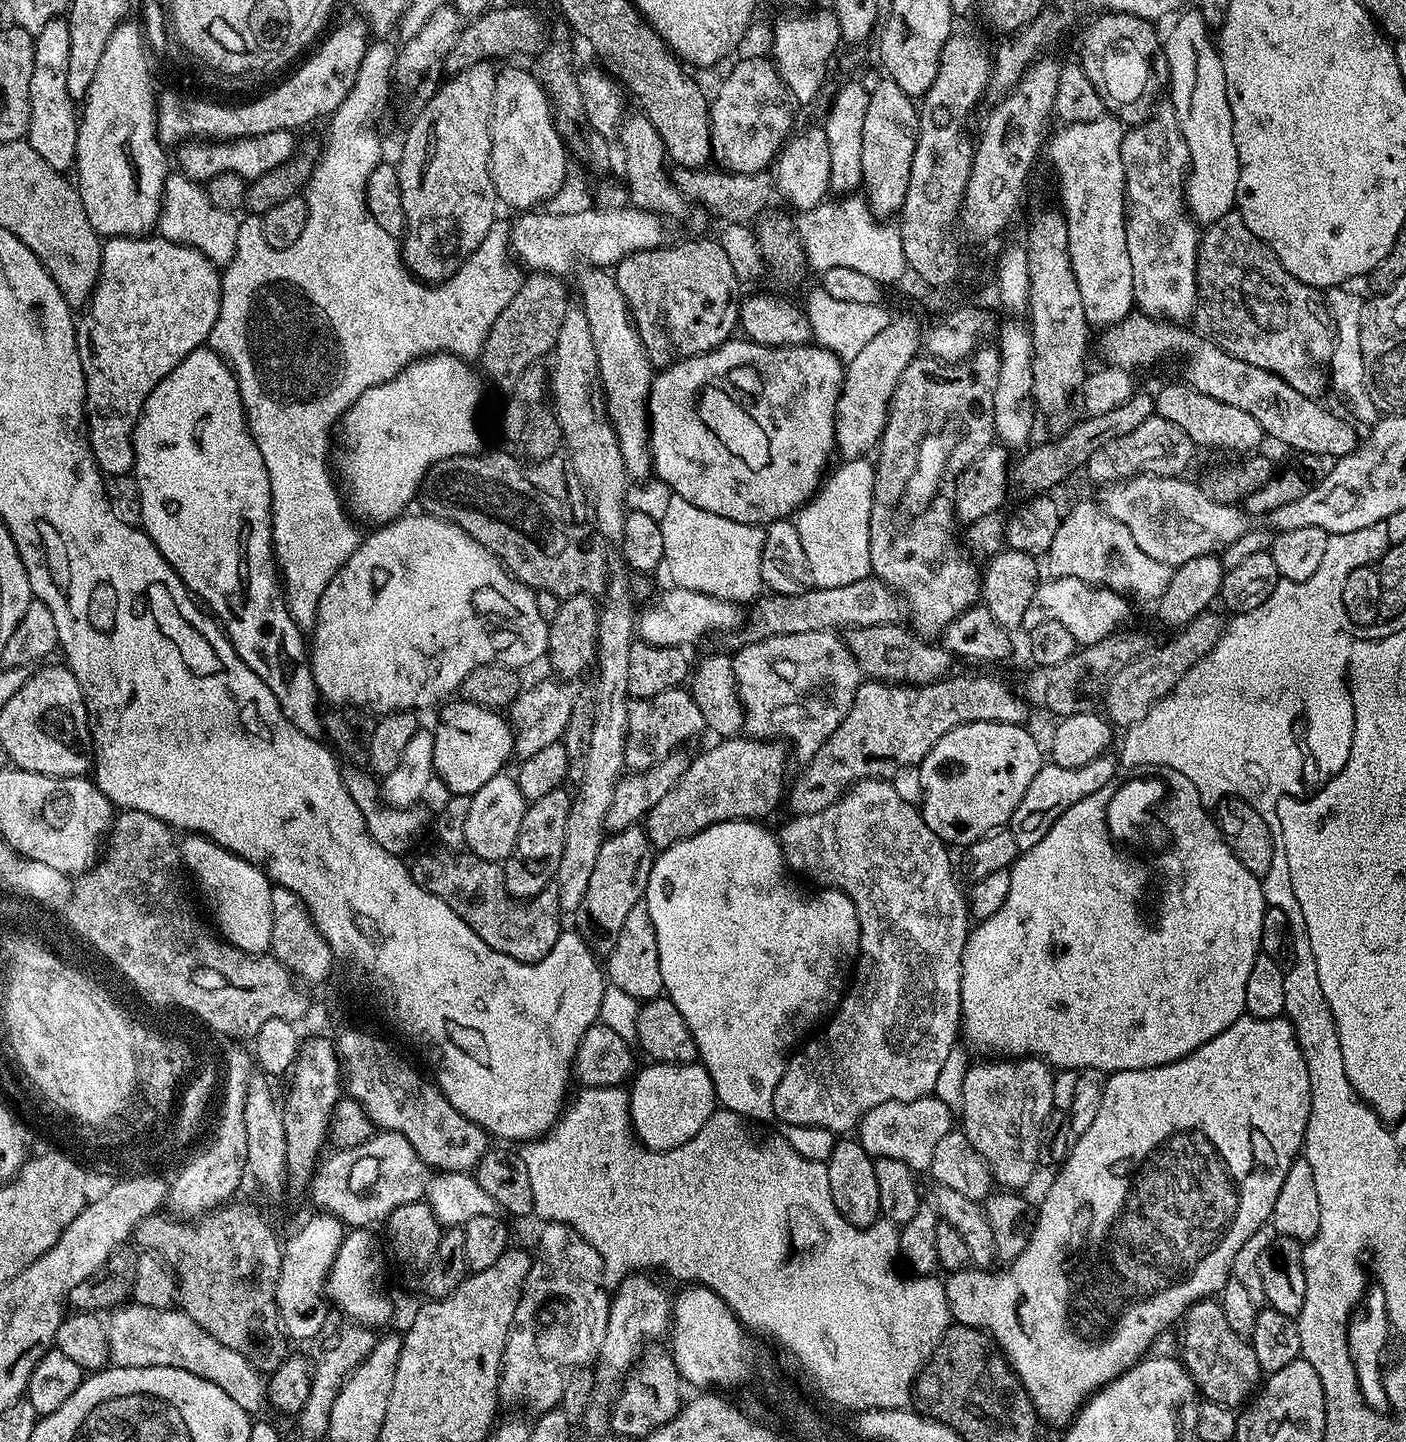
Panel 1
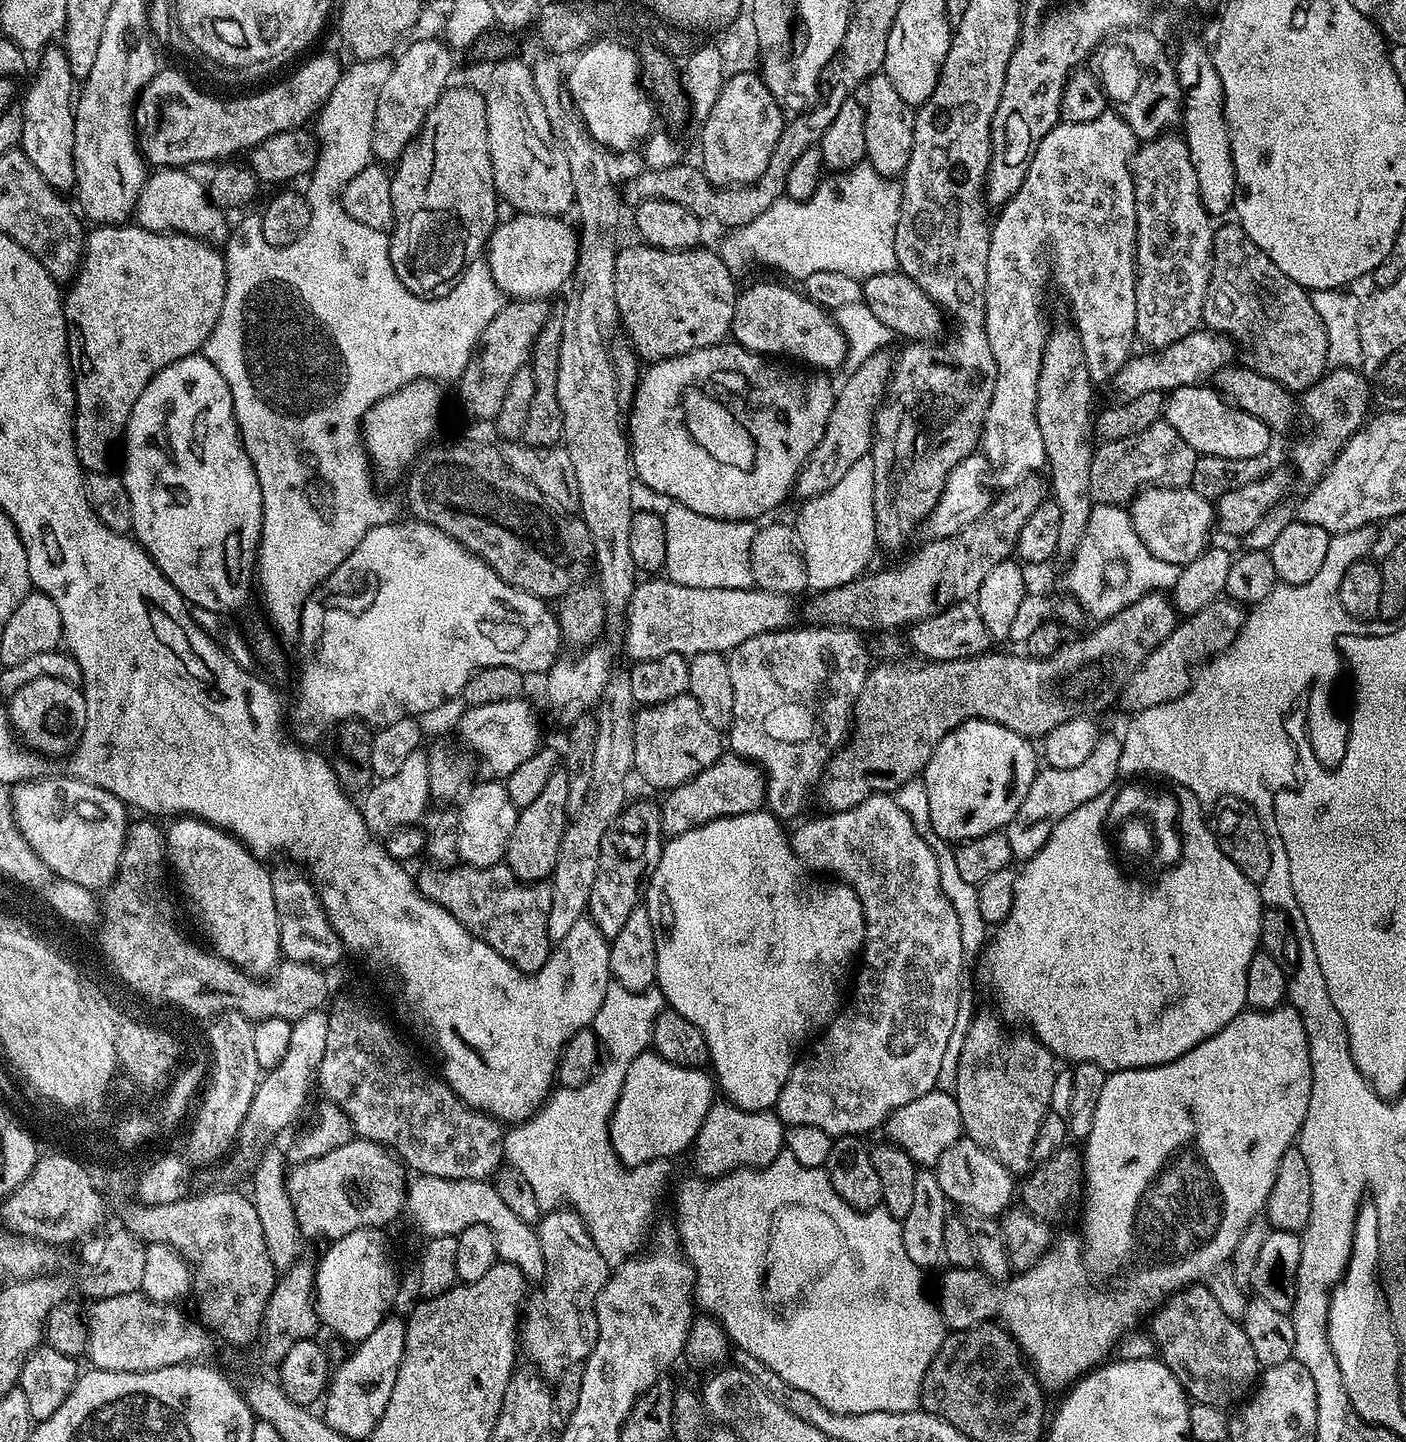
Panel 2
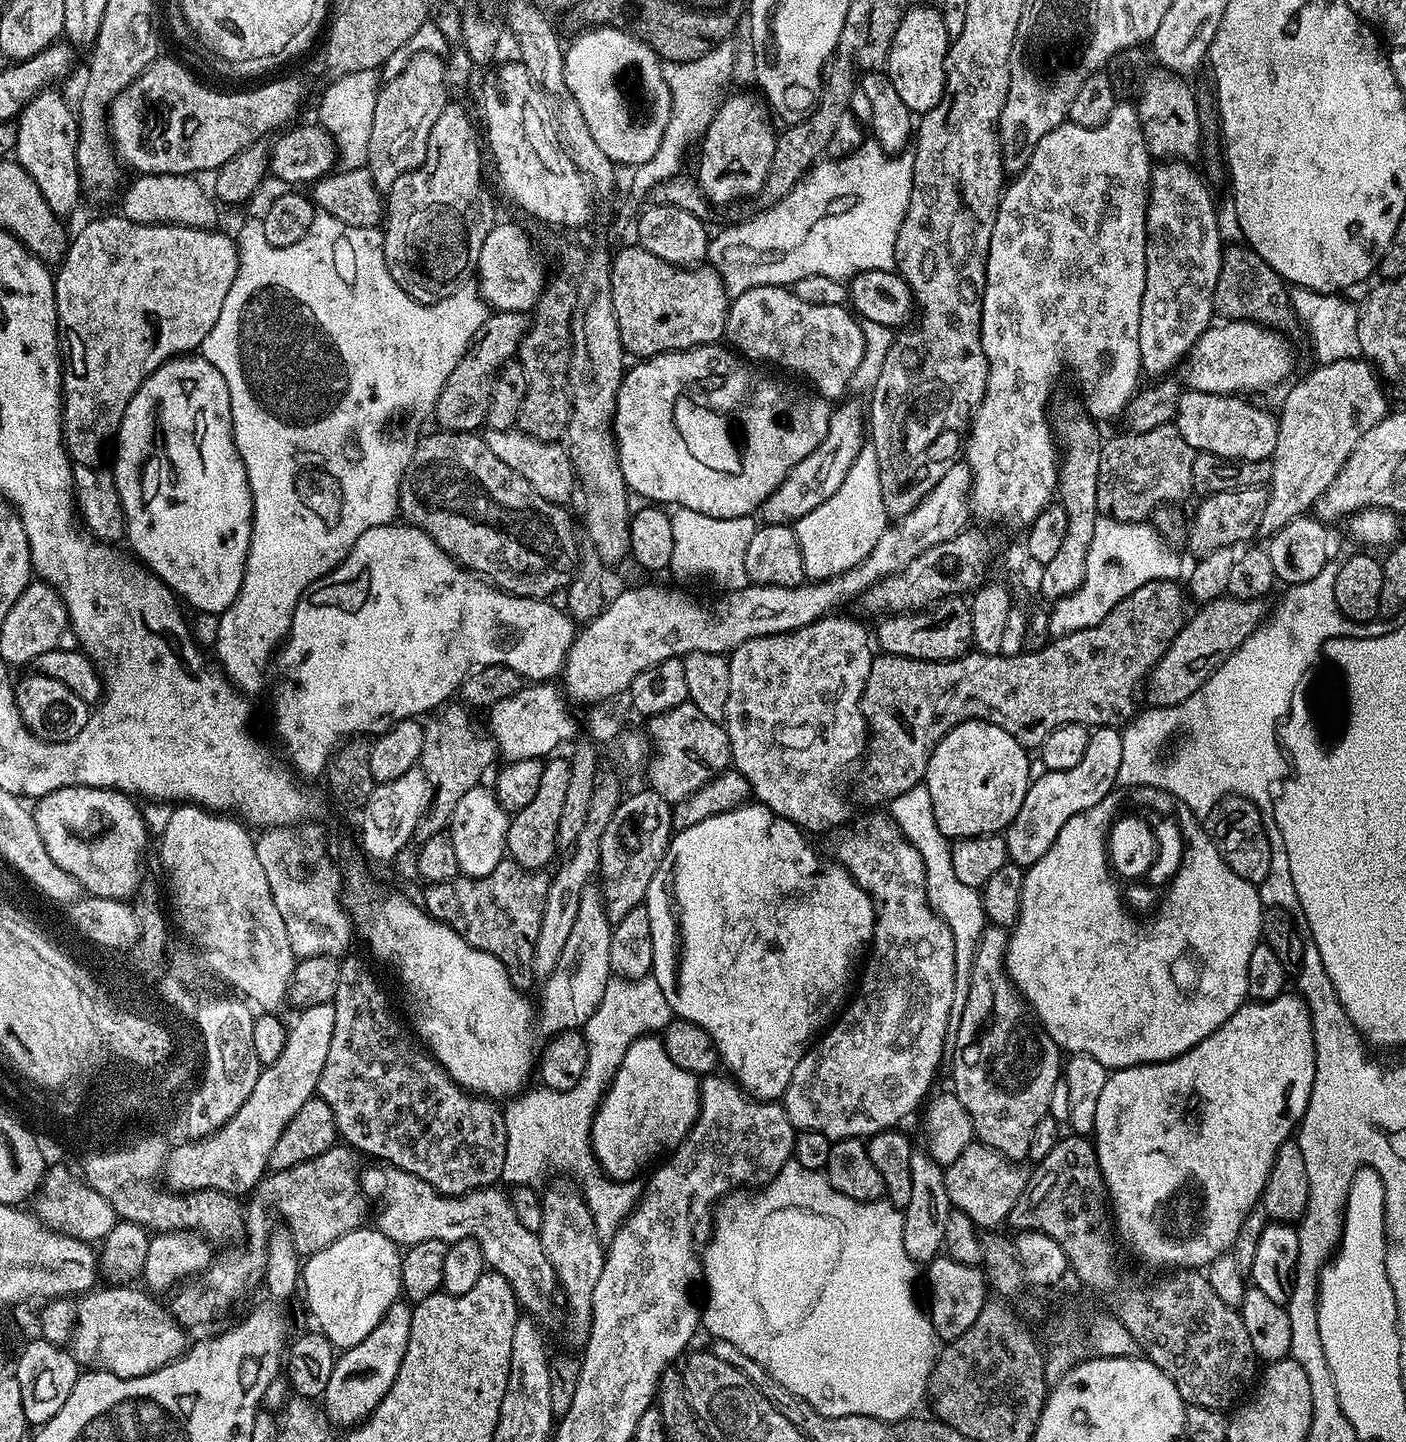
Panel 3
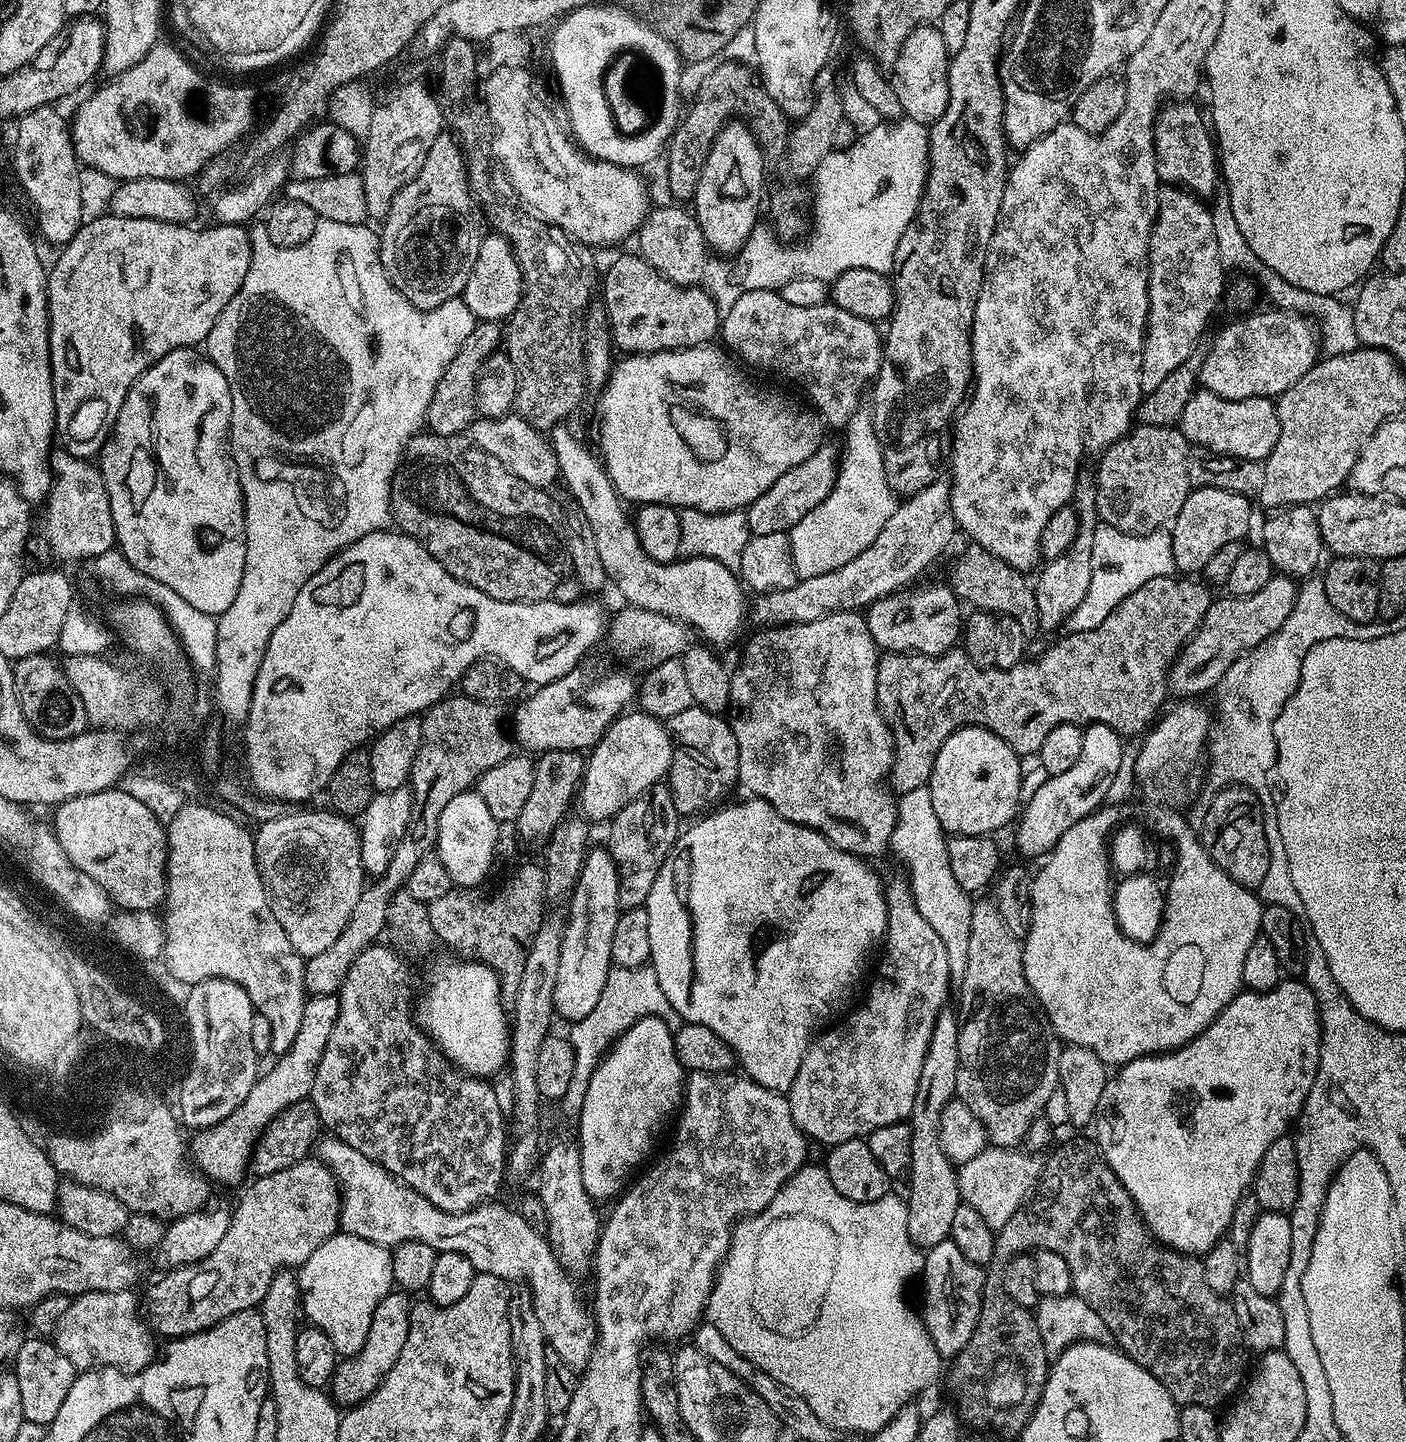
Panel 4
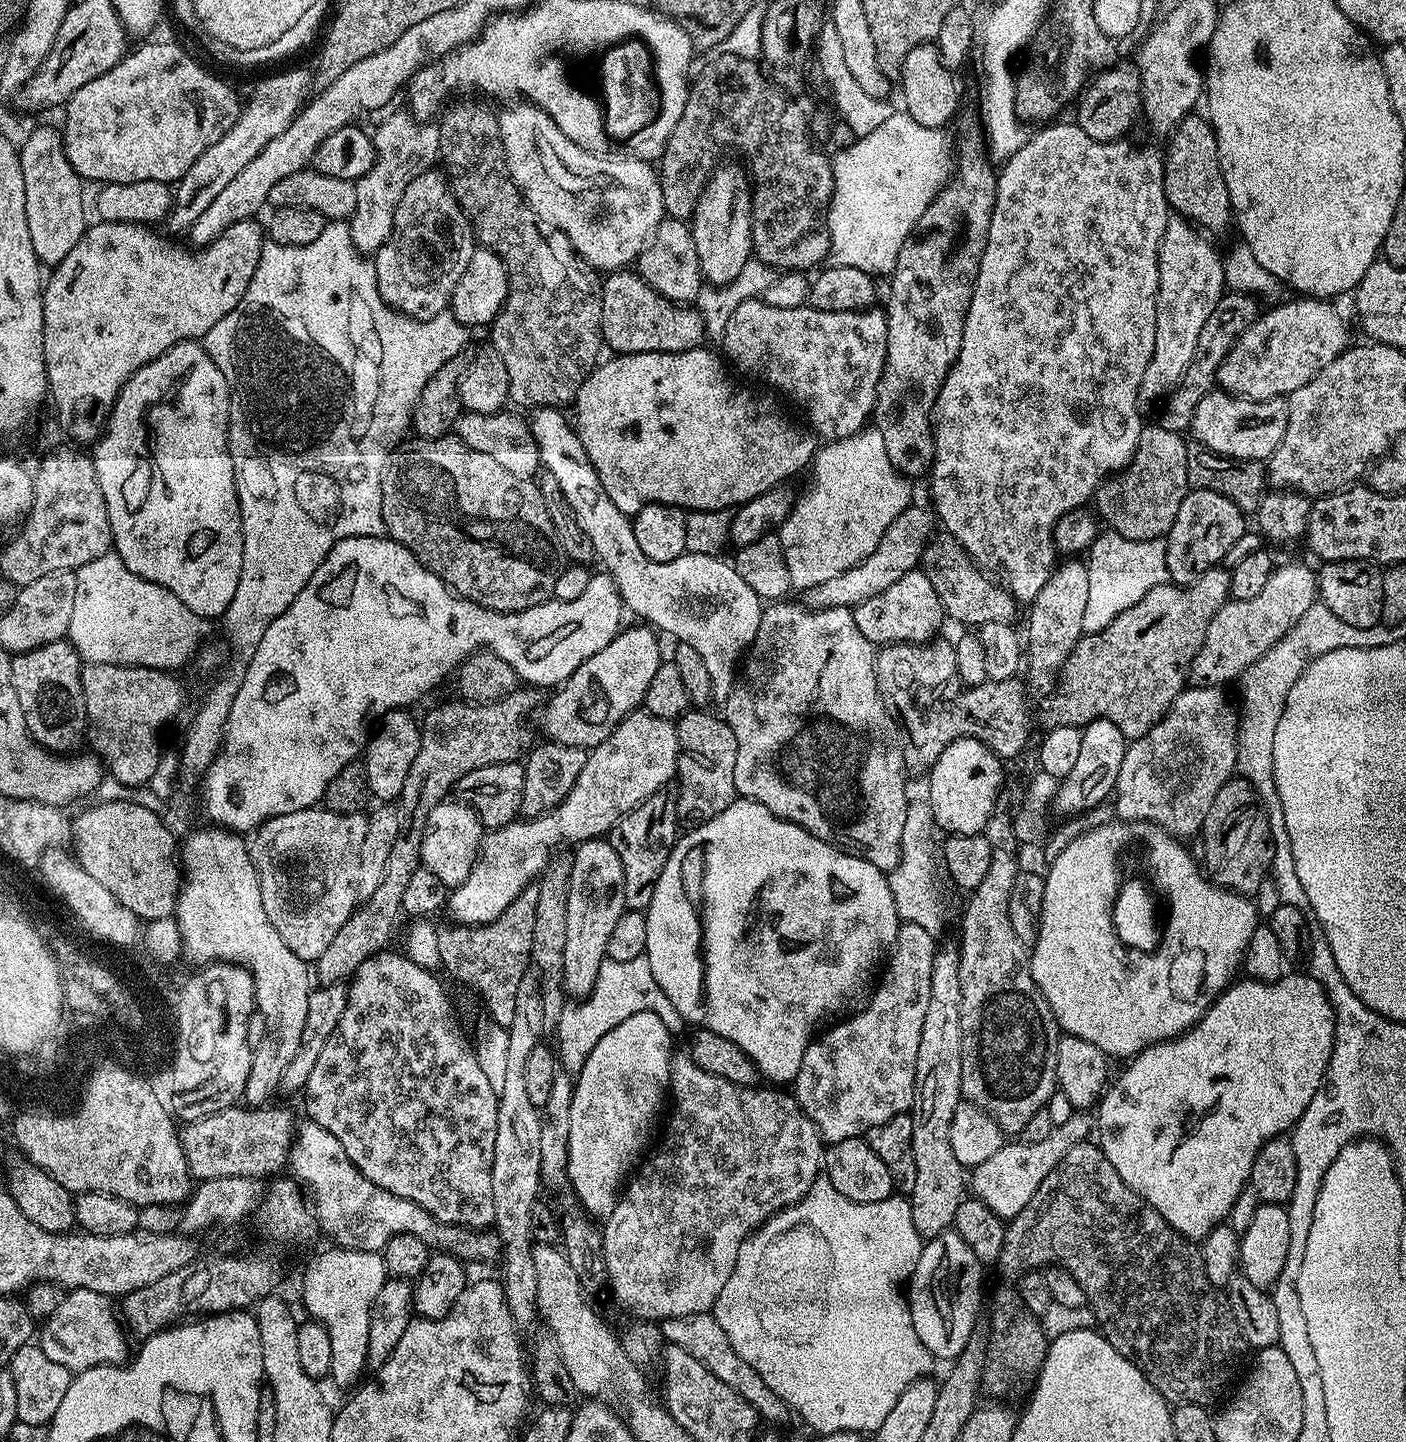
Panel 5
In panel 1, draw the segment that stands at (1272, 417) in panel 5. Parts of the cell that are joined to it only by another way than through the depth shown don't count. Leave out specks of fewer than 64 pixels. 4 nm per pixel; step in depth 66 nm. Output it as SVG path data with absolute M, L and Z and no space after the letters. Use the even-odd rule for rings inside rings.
M1187 382L1166 385L1160 393L1155 393L1154 399L1155 415L1166 418L1166 422L1174 422L1174 426L1178 426L1178 430L1182 430L1193 445L1201 444L1204 448L1233 448L1236 452L1248 454L1259 449L1256 447L1260 443L1265 443L1262 426L1258 426L1258 422L1254 422L1250 414L1238 410L1238 406L1226 406L1226 402L1218 402L1218 398L1202 394Z

